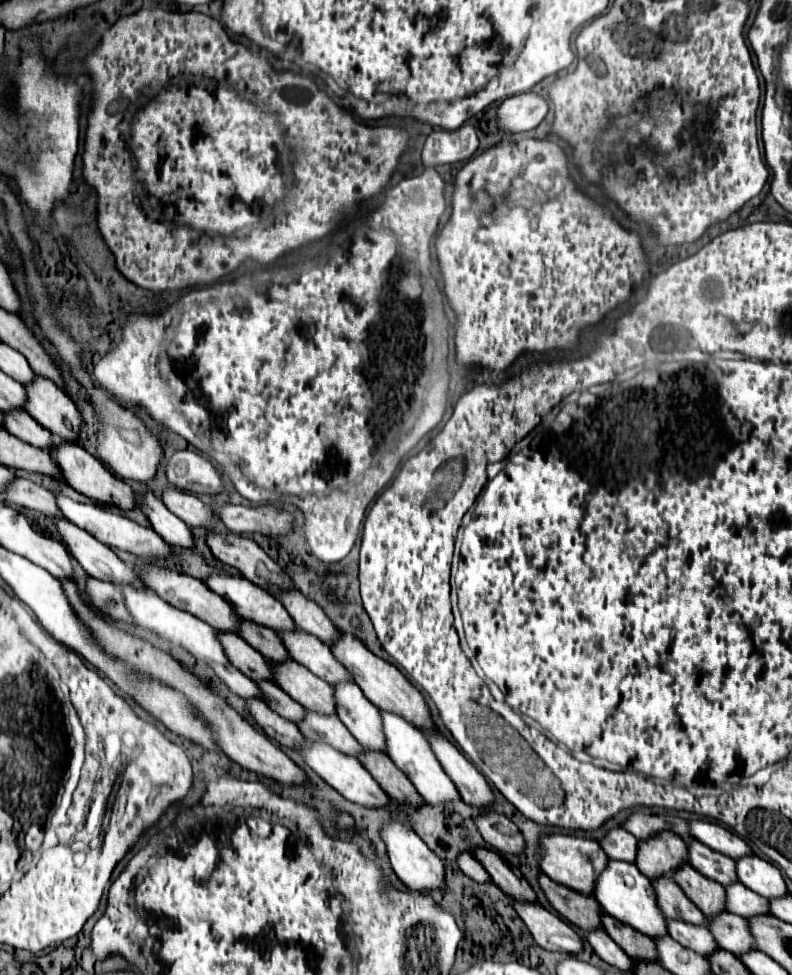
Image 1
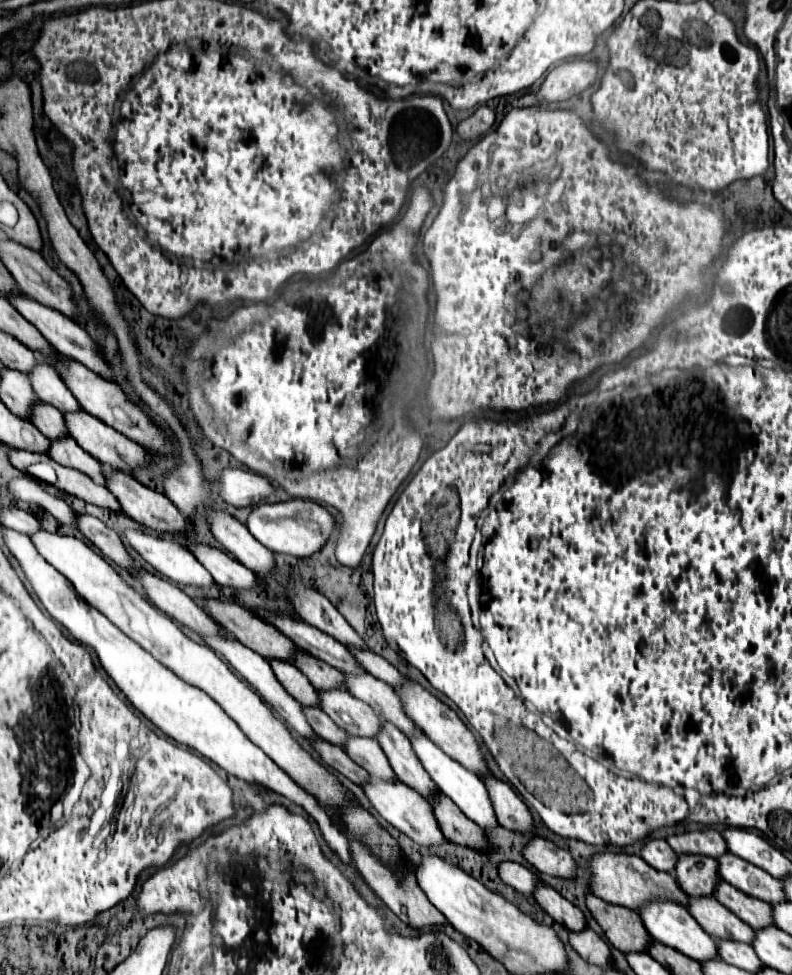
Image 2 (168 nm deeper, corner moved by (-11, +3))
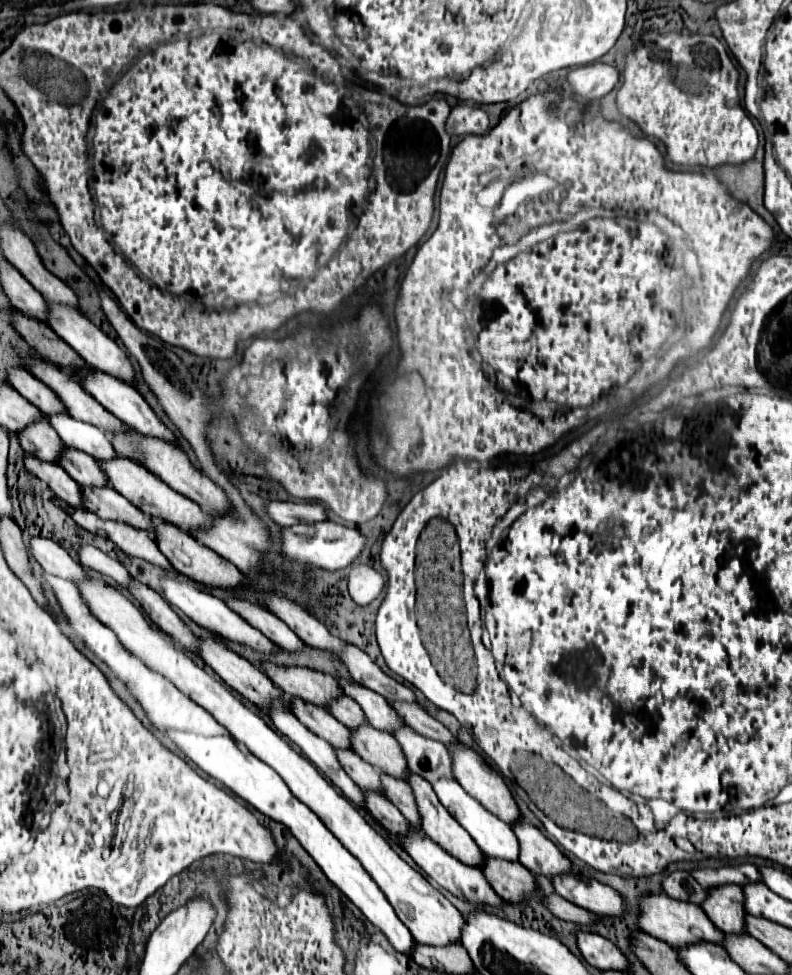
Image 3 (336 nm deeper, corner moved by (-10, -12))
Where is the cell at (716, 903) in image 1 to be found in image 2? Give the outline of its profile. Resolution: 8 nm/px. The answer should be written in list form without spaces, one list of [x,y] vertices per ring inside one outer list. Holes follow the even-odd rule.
[[[717,881],[713,897],[753,929],[759,929],[759,925],[773,923],[769,903],[747,893],[739,893],[739,889],[727,885],[725,881]]]

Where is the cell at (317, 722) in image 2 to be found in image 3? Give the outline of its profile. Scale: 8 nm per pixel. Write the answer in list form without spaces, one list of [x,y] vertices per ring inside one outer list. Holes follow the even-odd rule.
[[[346,750],[346,752],[336,752],[338,754],[338,760],[342,764],[342,768],[346,770],[346,774],[362,788],[362,790],[368,790],[368,792],[380,792],[384,794],[384,788],[382,788],[382,782],[380,782],[380,774],[374,766],[366,764],[356,752],[352,750]]]

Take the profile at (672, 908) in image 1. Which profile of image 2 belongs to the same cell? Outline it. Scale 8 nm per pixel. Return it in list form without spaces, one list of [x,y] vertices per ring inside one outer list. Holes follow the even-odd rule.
[[[689,897],[687,911],[711,937],[751,943],[753,929],[747,923],[739,921],[739,917],[731,915],[729,909],[719,905],[715,897]]]

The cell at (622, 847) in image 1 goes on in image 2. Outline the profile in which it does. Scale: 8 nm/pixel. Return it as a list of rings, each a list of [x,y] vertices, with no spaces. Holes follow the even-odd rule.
[[[651,839],[651,841],[647,841],[641,847],[639,857],[645,859],[645,863],[649,863],[653,869],[667,871],[667,873],[671,873],[673,865],[675,865],[675,853],[667,845],[665,839]]]

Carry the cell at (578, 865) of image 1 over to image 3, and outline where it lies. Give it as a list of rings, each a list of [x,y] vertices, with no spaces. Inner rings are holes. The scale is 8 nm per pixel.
[[[648,894],[642,896],[642,914],[640,914],[640,928],[658,938],[664,940],[670,946],[682,948],[688,944],[696,944],[696,942],[712,942],[712,944],[722,944],[724,940],[724,932],[718,930],[714,924],[710,924],[706,912],[690,902],[682,902],[682,900],[674,900],[666,894]]]

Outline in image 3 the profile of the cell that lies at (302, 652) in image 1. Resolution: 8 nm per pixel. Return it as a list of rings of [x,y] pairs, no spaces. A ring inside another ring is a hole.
[[[402,726],[394,734],[394,738],[400,742],[408,760],[408,768],[414,774],[426,778],[430,784],[436,782],[438,778],[454,780],[452,758],[446,746],[442,748],[442,744],[416,734],[410,726]]]

